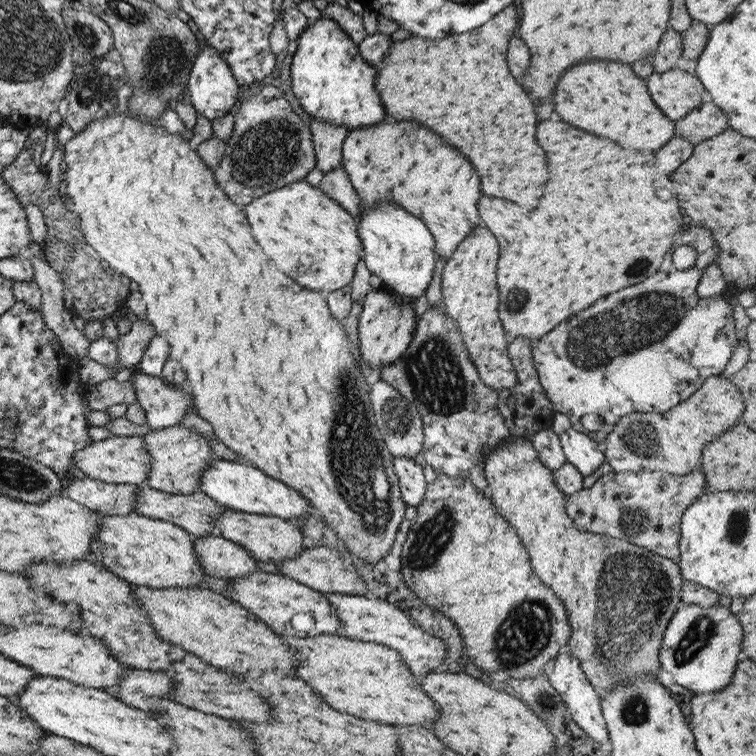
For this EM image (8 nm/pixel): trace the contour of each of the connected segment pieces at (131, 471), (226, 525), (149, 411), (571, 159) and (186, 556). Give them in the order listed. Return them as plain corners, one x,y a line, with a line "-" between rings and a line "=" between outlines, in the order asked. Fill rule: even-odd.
110,437
93,441
86,448
73,452
72,468
78,476
99,480
107,484
144,484
150,470
150,460
145,455
141,437
=
227,507
213,519
213,526
215,526
215,533
219,537
245,548
255,561
283,561
297,557
301,553
301,549
305,549
302,545
303,535
299,524
276,516
240,512
=
136,372
129,379
135,401
145,414
147,426
151,426
153,431
180,424
181,417
189,409
195,409
191,392
185,394
178,386
171,386
160,377
=
551,120
537,126
535,140
547,156
545,192
537,208
529,216
523,216
519,206
505,200
481,196
477,202
479,218
499,244
495,272
499,290
497,316
511,339
517,336
538,339
559,322
589,308
601,296
649,278
660,265
663,254
671,250
673,235
682,232
687,220
671,192
671,182
655,172
651,152
627,152
607,138
597,138
573,126
565,130
565,122
=
137,513
129,515
101,515
99,529
95,531
91,543
89,543
90,559
101,566
105,571
111,572
123,581
146,588
169,589
173,587
201,587
205,586
201,578
201,564
197,564
193,554
192,536
183,530
164,520
147,518

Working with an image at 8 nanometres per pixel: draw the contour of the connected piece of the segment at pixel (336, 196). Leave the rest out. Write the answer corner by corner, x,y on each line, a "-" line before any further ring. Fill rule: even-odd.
340,163
339,166
331,168
331,172
325,172
317,186
321,192
325,192
333,202
337,202
345,212
349,212
349,216
357,219
361,214
360,200
357,192
351,186
351,182
343,170

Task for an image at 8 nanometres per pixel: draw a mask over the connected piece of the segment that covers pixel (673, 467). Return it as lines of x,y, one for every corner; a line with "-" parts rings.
707,377
689,398
665,412
632,412
622,416
604,439
602,454
612,472
660,471
684,476
698,469
703,448
735,425
742,410
741,394
729,378

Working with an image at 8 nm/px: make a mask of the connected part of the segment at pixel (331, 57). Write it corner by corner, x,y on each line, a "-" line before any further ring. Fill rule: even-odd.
319,18
310,22
298,39
289,64
291,91
310,118
329,122
333,126
345,126
348,131
383,120
383,108
374,90
375,65
359,56
357,44
336,23

